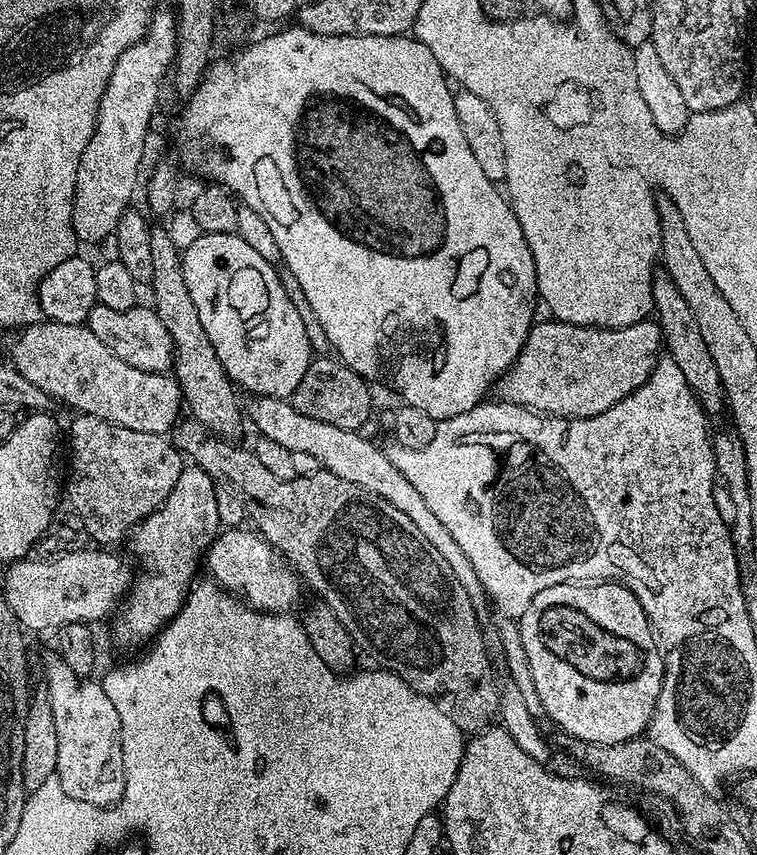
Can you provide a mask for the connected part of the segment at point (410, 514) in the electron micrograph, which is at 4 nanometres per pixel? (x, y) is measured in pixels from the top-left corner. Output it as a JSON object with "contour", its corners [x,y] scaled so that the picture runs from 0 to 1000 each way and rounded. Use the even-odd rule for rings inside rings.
{"contour":[[[338,463],[329,468],[333,469],[329,473],[326,469],[325,473],[326,490],[328,487],[333,490],[334,498],[345,505],[342,509],[347,513],[367,517],[367,522],[378,522],[378,526],[390,529],[398,535],[413,533],[423,542],[419,544],[427,551],[446,554],[446,559],[457,559],[457,564],[468,564],[489,578],[515,587],[520,596],[531,596],[531,601],[536,601],[536,606],[542,606],[542,611],[547,611],[547,615],[557,620],[563,634],[568,634],[568,639],[573,639],[573,643],[584,648],[589,662],[594,662],[594,671],[605,676],[605,685],[616,690],[625,709],[631,713],[638,712],[642,698],[637,681],[631,676],[631,667],[621,662],[621,653],[616,653],[610,639],[605,639],[594,620],[589,620],[589,615],[579,611],[573,596],[568,596],[568,592],[563,592],[563,587],[559,586],[557,578],[552,578],[552,573],[547,573],[547,568],[542,568],[539,560],[526,551],[526,545],[515,540],[513,530],[506,523],[501,524],[499,520],[490,519],[483,511],[476,510],[481,508],[474,504],[464,505],[452,503],[446,498],[436,498],[436,494],[420,494],[420,489],[410,489],[399,484],[379,467],[369,463]]]}

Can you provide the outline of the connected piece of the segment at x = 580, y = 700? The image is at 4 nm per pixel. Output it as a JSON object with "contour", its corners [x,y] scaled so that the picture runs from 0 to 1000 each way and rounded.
{"contour":[[[733,683],[704,699],[684,729],[719,837],[729,841],[750,863],[775,869],[811,870],[852,860],[875,807],[877,765],[853,723],[853,713],[848,713],[848,704],[838,699],[826,683]]]}

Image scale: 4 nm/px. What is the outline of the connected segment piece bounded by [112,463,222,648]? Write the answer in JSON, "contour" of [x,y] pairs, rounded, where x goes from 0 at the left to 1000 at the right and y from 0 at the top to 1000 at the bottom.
{"contour":[[[250,542],[240,547],[235,564],[230,565],[230,571],[211,594],[173,620],[174,646],[188,658],[196,660],[197,669],[173,680],[166,692],[169,708],[164,716],[152,717],[153,731],[148,739],[161,757],[194,754],[238,716],[238,708],[243,705],[251,684],[260,677],[259,663],[263,660],[266,663],[275,642],[293,621],[288,586],[283,584],[284,567],[285,563],[262,543]]]}

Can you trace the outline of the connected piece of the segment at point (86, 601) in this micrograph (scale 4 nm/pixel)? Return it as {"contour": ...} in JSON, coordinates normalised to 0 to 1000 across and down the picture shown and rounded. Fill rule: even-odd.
{"contour":[[[118,639],[67,653],[15,656],[7,663],[11,665],[5,669],[3,695],[13,713],[18,713],[28,735],[38,740],[58,739],[62,735],[73,737],[92,727],[122,732],[136,720],[147,722],[155,710],[153,701],[157,697],[160,701],[170,687],[172,673],[168,657],[145,644]]]}

